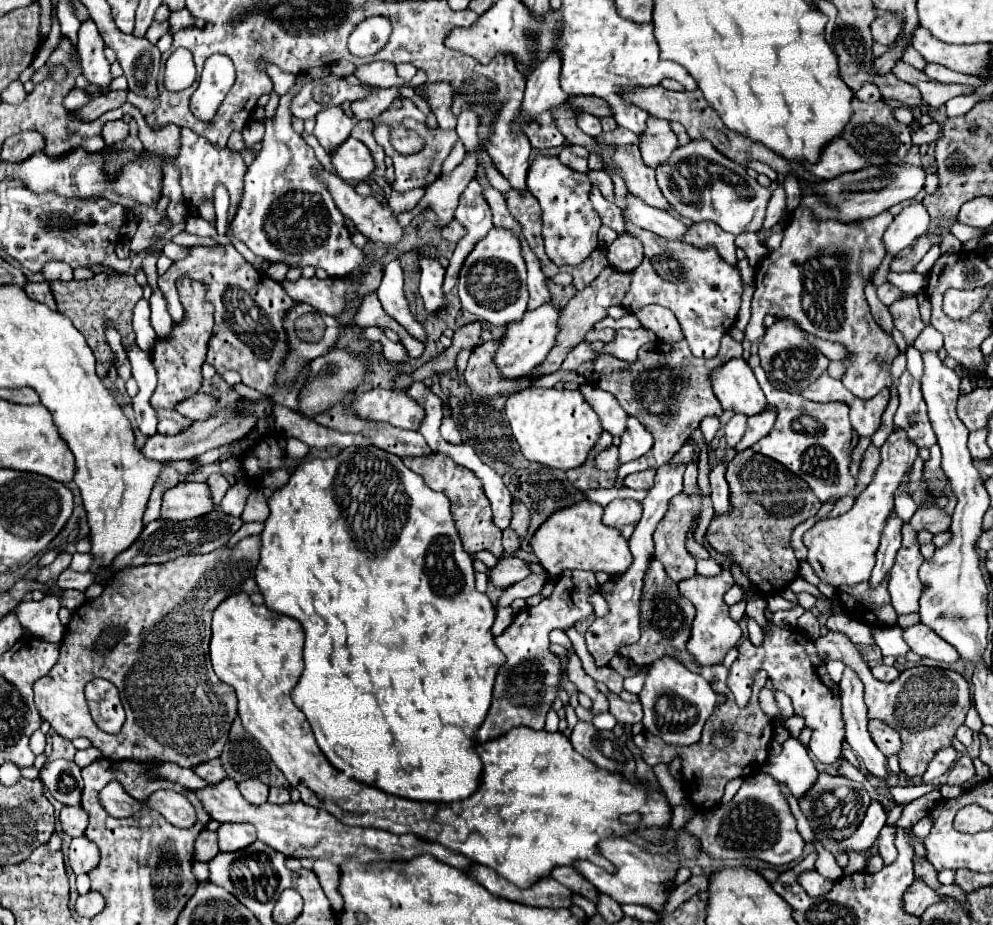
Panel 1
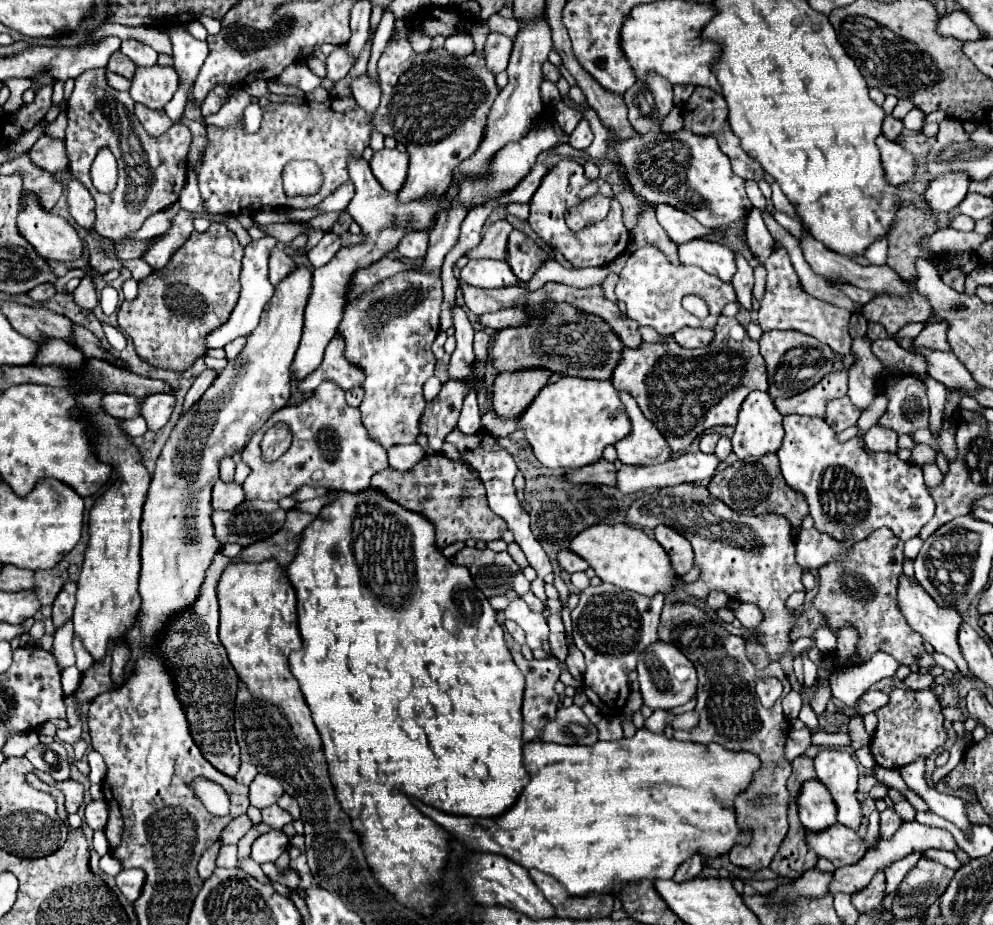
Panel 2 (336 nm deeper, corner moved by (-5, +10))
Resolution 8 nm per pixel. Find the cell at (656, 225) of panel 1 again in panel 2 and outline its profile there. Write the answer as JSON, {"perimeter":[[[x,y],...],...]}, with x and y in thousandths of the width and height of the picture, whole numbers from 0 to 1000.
{"perimeter":[[[695,259],[693,264],[687,264],[683,268],[683,275],[689,288],[703,288],[729,305],[735,305],[741,296],[741,275],[729,264],[713,259]]]}

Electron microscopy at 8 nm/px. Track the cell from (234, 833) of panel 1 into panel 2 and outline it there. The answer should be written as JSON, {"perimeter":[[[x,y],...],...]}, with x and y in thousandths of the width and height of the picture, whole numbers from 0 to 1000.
{"perimeter":[[[272,897],[264,902],[256,912],[254,912],[254,930],[260,934],[268,932],[278,932],[280,925],[288,919],[290,915],[290,904],[282,897]]]}

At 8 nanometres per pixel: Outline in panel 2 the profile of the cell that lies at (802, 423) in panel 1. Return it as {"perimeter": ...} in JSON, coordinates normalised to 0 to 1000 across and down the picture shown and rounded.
{"perimeter":[[[798,448],[790,452],[790,465],[792,465],[790,480],[783,489],[785,508],[792,523],[798,530],[810,534],[816,549],[816,558],[820,560],[820,571],[824,575],[838,579],[850,590],[858,590],[870,584],[880,573],[894,569],[906,584],[912,586],[924,579],[926,571],[941,558],[939,536],[935,534],[926,504],[920,504],[918,499],[910,499],[896,489],[880,491],[872,486],[868,474],[858,474],[846,480],[842,478],[842,469],[838,467],[838,463],[834,463],[834,458],[830,458],[828,452]]]}

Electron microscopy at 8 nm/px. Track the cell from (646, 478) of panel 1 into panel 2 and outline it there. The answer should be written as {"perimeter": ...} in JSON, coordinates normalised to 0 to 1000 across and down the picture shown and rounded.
{"perimeter":[[[606,495],[600,502],[592,502],[588,506],[568,510],[568,519],[574,521],[574,523],[610,523],[610,525],[618,525],[620,506],[618,506],[616,499],[610,499]]]}

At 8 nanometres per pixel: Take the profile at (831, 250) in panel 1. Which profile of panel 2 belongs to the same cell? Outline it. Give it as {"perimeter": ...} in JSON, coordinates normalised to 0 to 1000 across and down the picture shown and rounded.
{"perimeter":[[[781,268],[773,281],[769,283],[769,290],[773,294],[771,301],[771,316],[765,324],[763,335],[763,350],[767,357],[804,357],[808,361],[816,361],[828,372],[834,372],[842,383],[854,383],[856,381],[856,361],[854,361],[854,346],[856,337],[842,333],[838,329],[832,329],[828,324],[818,322],[810,316],[810,311],[804,305],[804,298],[796,285],[794,272],[790,268]]]}

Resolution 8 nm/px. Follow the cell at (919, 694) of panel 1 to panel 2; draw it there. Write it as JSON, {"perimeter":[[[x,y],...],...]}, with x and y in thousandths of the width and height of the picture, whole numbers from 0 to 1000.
{"perimeter":[[[902,744],[896,750],[896,759],[882,768],[884,787],[876,802],[876,813],[880,824],[888,830],[908,830],[920,824],[924,817],[937,819],[953,802],[953,789],[949,785],[949,763],[941,748],[937,746],[908,746]]]}

